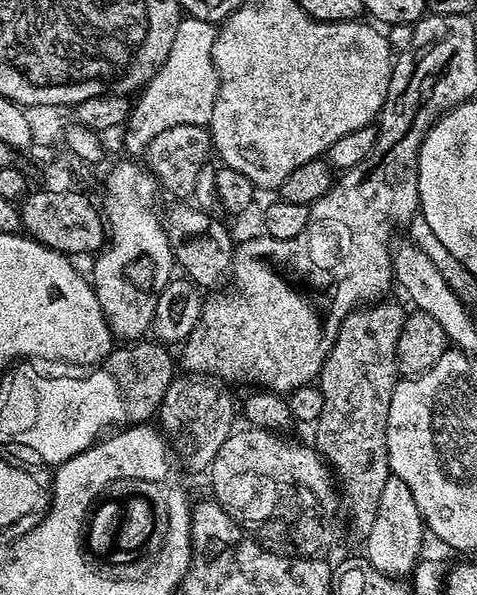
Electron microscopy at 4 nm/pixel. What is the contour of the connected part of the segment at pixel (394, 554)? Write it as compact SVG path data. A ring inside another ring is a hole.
M394 476L385 480L385 489L381 492L381 504L377 504L373 528L369 528L365 535L367 561L381 573L391 578L402 579L412 573L423 554L423 534L425 535L423 517L417 508L417 500L413 500L413 492L409 492L409 484Z

